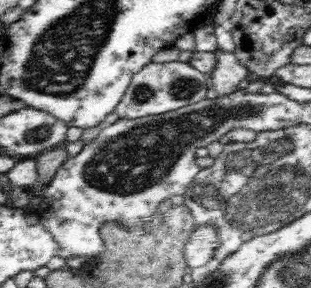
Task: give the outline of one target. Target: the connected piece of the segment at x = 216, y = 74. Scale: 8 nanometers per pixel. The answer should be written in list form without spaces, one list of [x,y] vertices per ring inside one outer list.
[[[218,47],[213,52],[216,58],[216,65],[210,73],[213,87],[219,96],[231,94],[239,83],[249,78],[249,75],[234,53]]]

